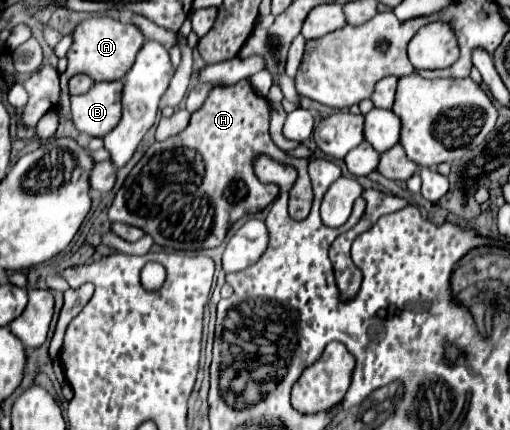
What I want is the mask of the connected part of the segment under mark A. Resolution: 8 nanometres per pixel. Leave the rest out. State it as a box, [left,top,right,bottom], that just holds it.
[62,16,144,86]

